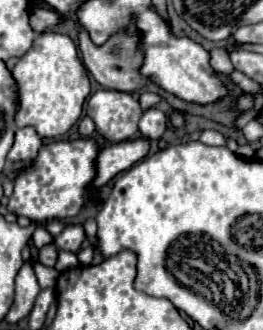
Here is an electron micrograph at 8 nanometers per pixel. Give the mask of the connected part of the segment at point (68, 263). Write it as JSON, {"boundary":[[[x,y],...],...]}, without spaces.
{"boundary":[[[58,251],[56,268],[59,273],[66,271],[66,269],[74,269],[78,265],[80,265],[80,261],[78,261],[78,257],[74,253]]]}

